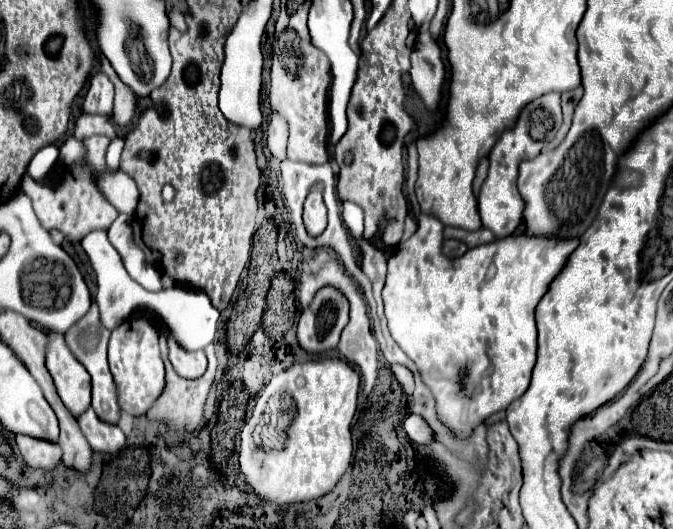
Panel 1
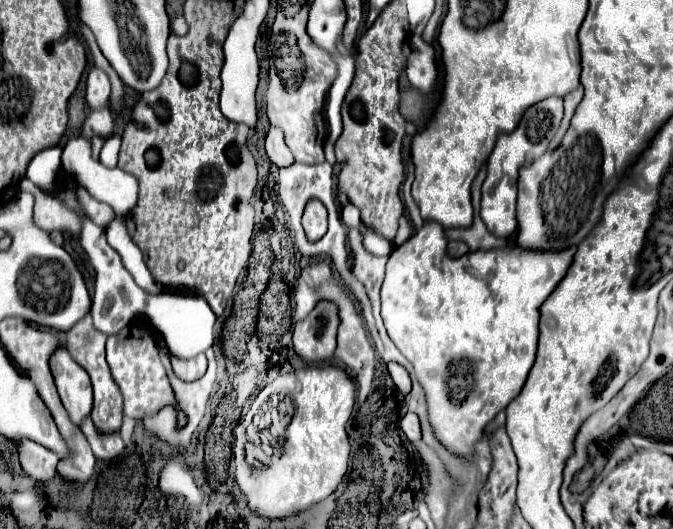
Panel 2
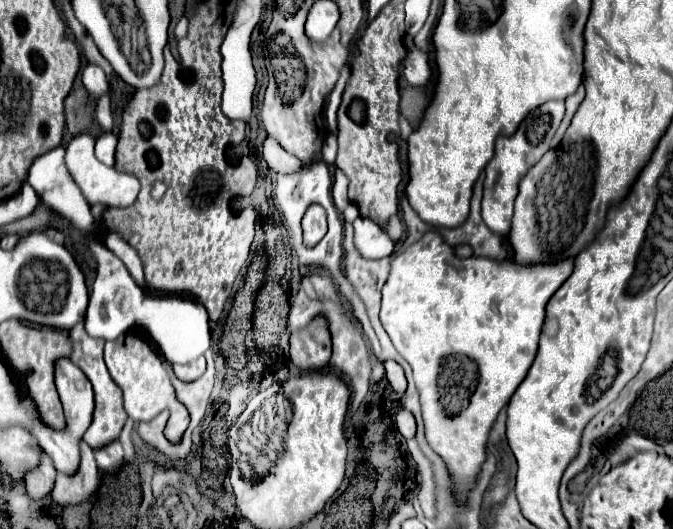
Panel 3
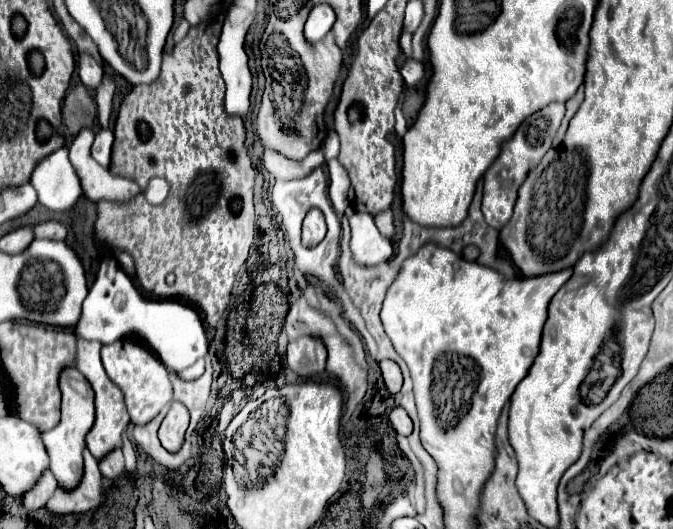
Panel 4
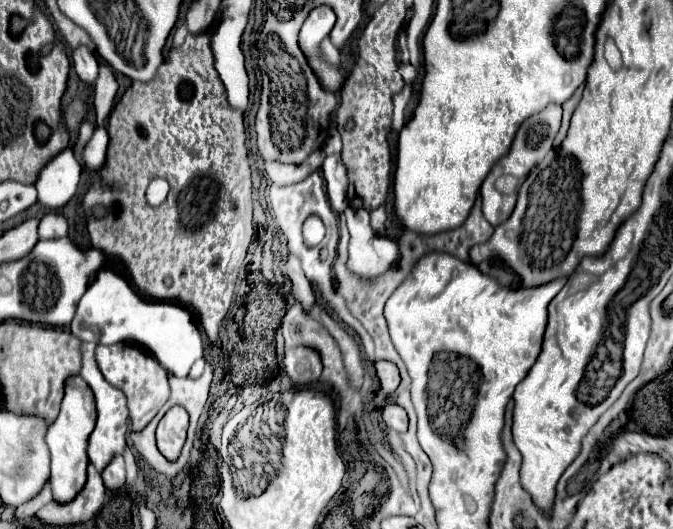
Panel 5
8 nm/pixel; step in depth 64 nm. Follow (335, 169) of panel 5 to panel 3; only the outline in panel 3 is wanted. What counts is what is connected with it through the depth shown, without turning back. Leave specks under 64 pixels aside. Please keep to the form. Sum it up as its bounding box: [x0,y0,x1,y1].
[332,170,350,212]

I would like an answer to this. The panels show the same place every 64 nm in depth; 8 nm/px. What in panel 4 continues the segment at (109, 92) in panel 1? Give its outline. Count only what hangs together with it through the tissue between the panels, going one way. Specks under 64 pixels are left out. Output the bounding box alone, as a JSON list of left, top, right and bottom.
[78,54,104,90]

